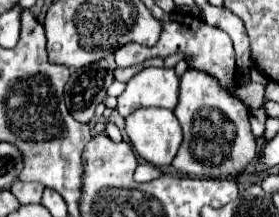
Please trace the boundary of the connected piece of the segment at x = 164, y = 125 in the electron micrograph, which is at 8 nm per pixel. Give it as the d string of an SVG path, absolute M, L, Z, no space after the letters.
M138 109L126 119L126 133L136 153L154 167L168 167L182 143L178 119L168 109Z

